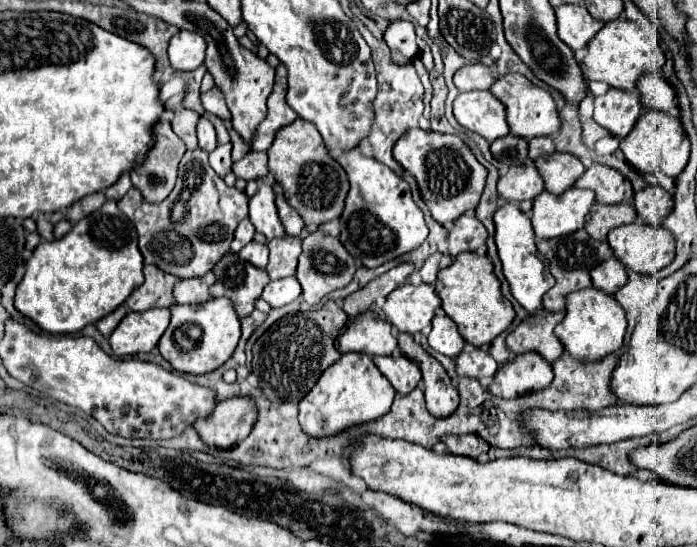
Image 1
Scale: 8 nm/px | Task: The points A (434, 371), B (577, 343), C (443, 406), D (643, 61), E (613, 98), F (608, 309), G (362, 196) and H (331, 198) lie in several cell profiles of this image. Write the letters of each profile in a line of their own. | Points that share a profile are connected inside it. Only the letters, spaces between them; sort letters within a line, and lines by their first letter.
A C
B F
D
E
G
H

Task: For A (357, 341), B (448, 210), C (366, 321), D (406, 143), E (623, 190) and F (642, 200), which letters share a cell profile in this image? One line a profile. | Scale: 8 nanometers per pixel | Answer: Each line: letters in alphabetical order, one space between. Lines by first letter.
A C
B D
E
F

